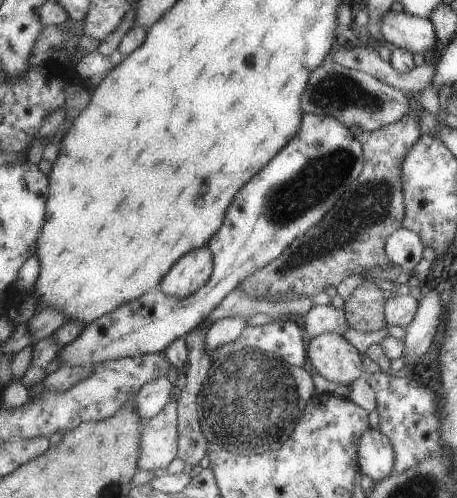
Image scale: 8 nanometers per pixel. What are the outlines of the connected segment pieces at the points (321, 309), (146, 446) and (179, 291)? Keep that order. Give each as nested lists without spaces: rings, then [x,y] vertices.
[[[315,305],[302,317],[303,326],[309,338],[321,336],[323,333],[332,332],[344,334],[352,328],[346,310],[329,305]]]
[[[171,400],[157,416],[145,424],[139,469],[160,474],[179,457],[179,423],[178,401]]]
[[[204,246],[181,257],[159,287],[169,296],[190,297],[202,289],[213,274],[214,254],[209,246]]]

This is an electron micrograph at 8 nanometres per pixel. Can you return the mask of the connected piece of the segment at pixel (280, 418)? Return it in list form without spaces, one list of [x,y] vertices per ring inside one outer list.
[[[244,348],[212,359],[198,398],[199,420],[207,440],[229,450],[245,450],[249,455],[281,448],[305,417],[308,402],[317,394],[312,373],[313,369],[296,367],[279,355],[261,349]]]

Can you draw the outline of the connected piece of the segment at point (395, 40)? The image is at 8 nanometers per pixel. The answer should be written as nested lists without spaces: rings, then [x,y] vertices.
[[[387,11],[378,22],[383,40],[392,48],[405,47],[412,53],[435,48],[437,31],[429,17],[404,11]]]

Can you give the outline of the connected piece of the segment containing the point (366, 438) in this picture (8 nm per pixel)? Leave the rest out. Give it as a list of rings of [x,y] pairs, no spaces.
[[[379,428],[366,430],[360,438],[359,464],[363,474],[373,481],[382,481],[390,476],[395,466],[395,449],[391,439]]]

